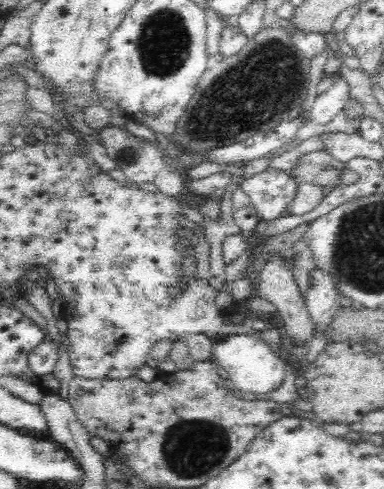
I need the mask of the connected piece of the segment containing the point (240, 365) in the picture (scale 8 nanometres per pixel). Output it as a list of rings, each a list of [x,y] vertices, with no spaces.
[[[255,334],[227,335],[214,346],[212,360],[228,371],[229,380],[241,393],[268,394],[268,392],[278,390],[285,380],[287,366],[270,349],[270,346]]]

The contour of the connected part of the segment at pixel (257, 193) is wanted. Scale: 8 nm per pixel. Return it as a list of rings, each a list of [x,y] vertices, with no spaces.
[[[268,168],[240,186],[252,201],[260,220],[271,221],[285,215],[288,204],[296,196],[298,182],[285,171]]]

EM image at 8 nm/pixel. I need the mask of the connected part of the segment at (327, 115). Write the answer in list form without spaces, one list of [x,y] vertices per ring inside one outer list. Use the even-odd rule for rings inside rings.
[[[340,77],[326,92],[316,95],[307,120],[325,126],[343,110],[349,99],[348,83]]]

